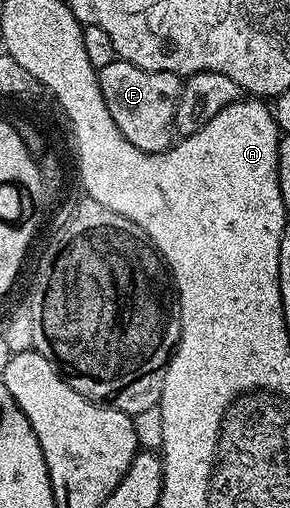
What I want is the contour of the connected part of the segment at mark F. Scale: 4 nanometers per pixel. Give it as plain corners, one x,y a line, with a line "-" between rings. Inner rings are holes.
118,59
97,72
105,107
109,107
109,115
113,115
117,131
121,131
121,135
125,135
125,139
129,139
129,143
133,143
133,147
137,147
142,153
154,155
170,149
181,88
179,74
145,71
133,63

